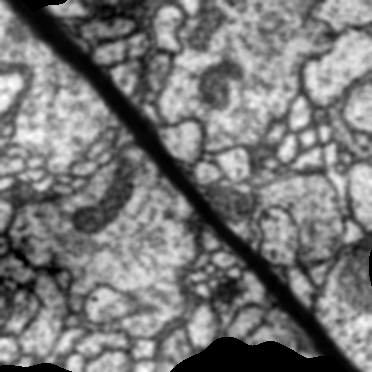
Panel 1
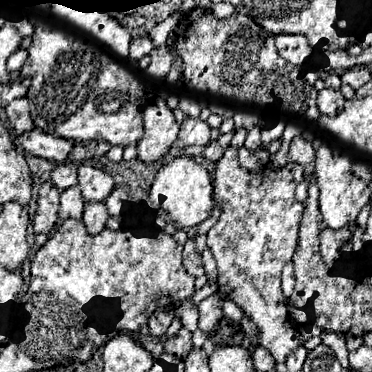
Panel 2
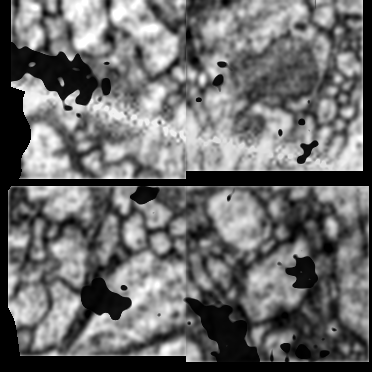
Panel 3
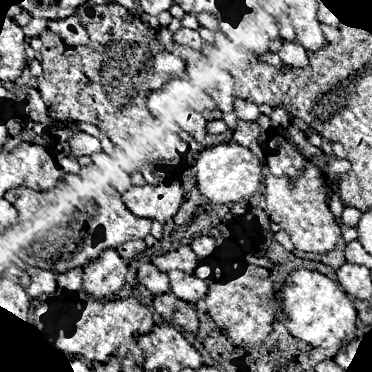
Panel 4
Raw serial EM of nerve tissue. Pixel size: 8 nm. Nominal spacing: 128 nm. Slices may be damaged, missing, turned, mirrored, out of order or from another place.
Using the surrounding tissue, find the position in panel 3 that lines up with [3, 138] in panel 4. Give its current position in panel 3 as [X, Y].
[175, 10]

